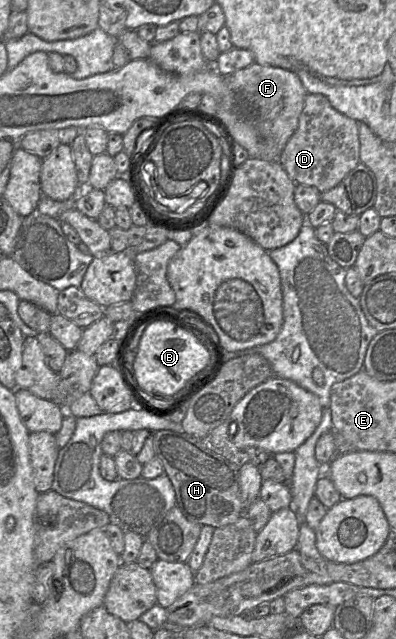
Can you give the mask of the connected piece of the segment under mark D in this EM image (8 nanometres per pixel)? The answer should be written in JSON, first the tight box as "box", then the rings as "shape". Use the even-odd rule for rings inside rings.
{"box":[279,93,360,193],"shape":[[[308,93],[298,127],[284,147],[279,163],[295,184],[315,187],[320,193],[334,188],[360,163],[357,122],[338,112],[324,96]]]}

